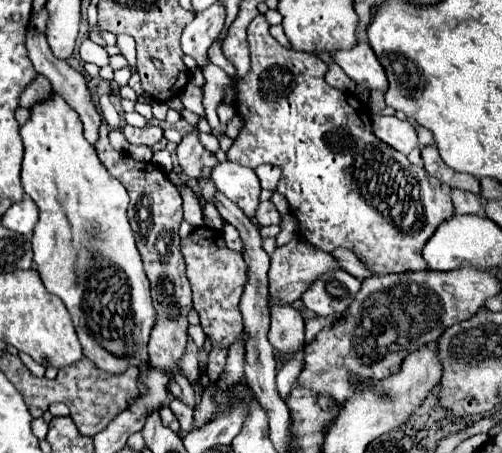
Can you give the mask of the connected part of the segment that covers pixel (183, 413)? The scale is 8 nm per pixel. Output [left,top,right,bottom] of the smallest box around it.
[169,400,193,436]

